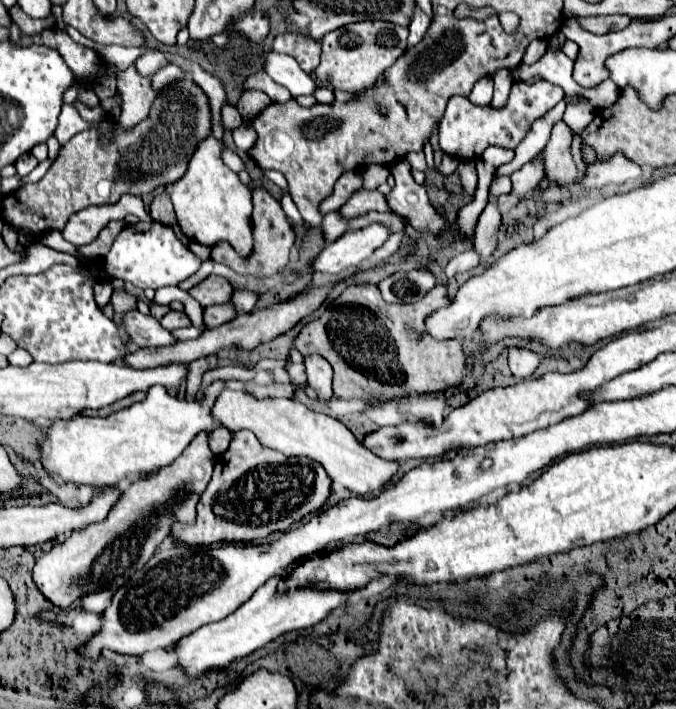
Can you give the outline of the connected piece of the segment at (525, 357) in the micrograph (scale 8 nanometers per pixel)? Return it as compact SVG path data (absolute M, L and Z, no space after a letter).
M508 348L508 364L512 375L517 378L531 376L540 363L540 357L526 348Z

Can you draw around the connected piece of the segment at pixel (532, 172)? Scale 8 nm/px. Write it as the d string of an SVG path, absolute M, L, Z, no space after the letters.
M540 152L532 162L524 164L520 170L510 174L514 192L510 196L500 196L500 204L506 204L506 202L514 202L516 204L518 196L522 196L528 190L532 190L542 178L544 178L544 156Z

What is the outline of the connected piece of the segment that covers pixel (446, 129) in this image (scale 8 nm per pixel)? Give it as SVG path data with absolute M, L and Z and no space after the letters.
M548 80L536 82L514 82L508 102L502 108L476 106L464 96L452 96L440 122L440 148L444 154L476 160L488 146L514 149L526 136L530 124L542 118L548 108L554 108L564 98L564 90Z

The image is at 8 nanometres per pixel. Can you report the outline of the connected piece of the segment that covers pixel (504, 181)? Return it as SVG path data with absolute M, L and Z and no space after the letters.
M496 176L490 184L490 198L497 199L500 194L510 194L512 188L510 188L510 180L506 176Z

